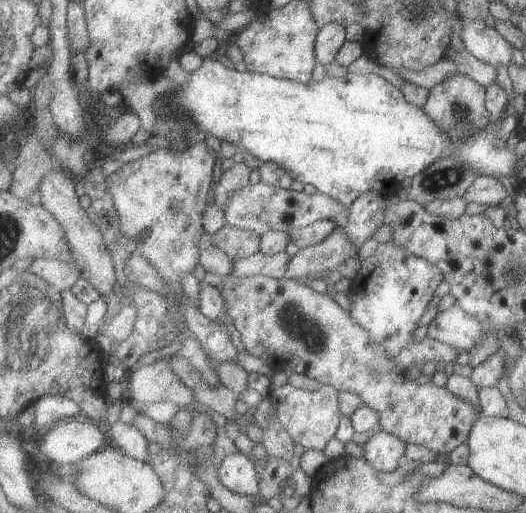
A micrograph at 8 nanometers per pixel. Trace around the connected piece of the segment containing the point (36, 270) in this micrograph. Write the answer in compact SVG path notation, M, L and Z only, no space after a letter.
M49 258L33 260L28 271L35 277L46 279L60 292L72 289L81 276L77 265Z

